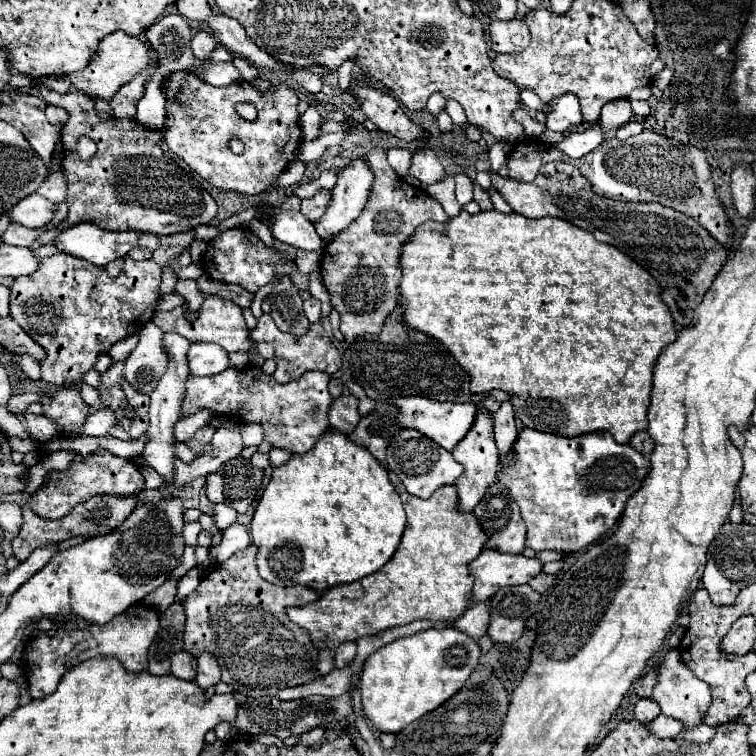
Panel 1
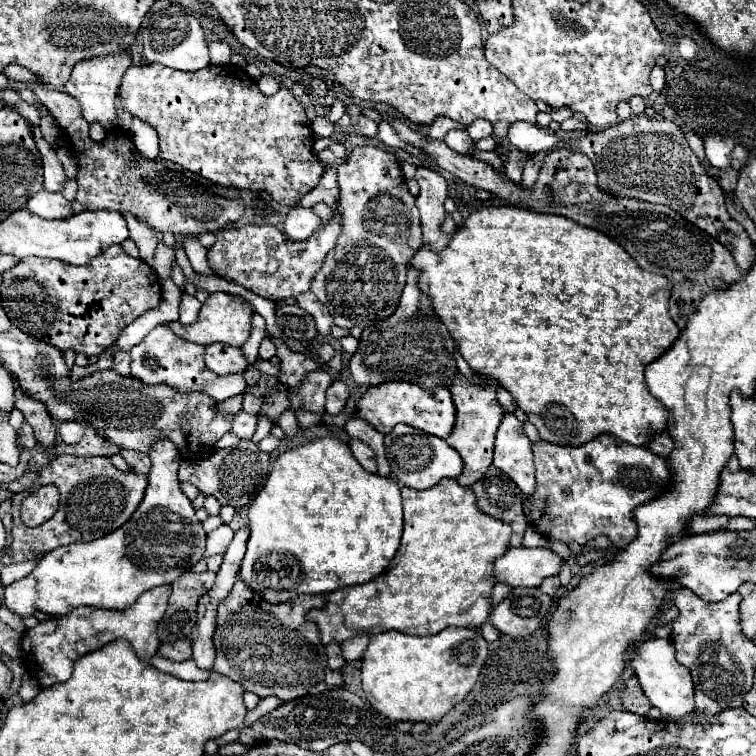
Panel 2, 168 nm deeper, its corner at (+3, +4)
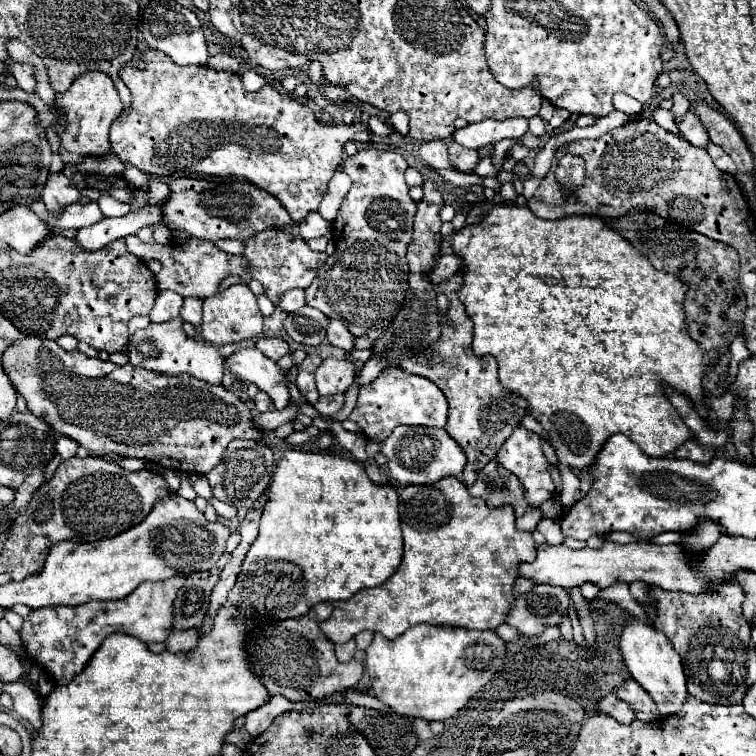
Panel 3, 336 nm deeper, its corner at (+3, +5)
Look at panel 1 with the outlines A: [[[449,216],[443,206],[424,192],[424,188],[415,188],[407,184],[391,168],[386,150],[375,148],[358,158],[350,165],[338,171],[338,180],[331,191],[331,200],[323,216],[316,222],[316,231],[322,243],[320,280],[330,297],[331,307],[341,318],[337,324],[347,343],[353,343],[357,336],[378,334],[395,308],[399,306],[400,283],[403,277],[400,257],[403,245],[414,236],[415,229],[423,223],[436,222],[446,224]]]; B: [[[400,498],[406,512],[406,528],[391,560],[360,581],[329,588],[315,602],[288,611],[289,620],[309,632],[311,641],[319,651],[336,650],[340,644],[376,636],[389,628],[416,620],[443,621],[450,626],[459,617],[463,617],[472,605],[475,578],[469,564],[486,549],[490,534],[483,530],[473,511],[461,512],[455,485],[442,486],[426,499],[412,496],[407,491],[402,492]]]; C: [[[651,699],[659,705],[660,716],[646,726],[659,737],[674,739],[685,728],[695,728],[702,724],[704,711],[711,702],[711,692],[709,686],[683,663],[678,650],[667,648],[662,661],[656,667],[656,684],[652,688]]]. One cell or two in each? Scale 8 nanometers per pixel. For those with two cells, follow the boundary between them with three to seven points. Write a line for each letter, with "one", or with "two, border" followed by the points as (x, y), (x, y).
A: two, border (358, 158), (364, 161), (372, 175), (370, 190), (358, 216), (334, 239), (323, 246)
B: one
C: two, border (660, 714), (678, 719), (685, 727)

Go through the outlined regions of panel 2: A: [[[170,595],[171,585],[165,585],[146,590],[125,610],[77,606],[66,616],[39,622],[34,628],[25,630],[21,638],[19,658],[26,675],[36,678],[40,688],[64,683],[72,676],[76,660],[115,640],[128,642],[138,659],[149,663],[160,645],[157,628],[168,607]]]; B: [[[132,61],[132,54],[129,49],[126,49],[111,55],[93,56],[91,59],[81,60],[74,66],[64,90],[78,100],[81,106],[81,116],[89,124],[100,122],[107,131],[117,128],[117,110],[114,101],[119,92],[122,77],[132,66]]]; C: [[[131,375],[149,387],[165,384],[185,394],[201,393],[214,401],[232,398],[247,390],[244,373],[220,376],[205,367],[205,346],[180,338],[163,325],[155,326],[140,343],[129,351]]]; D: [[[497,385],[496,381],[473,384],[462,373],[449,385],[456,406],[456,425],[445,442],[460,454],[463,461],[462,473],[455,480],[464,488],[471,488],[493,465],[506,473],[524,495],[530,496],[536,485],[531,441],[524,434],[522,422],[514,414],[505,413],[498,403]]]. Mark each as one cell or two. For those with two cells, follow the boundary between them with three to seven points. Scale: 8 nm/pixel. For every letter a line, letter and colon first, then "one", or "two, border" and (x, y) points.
A: one
B: one
C: one
D: two, border (504, 412), (495, 431), (492, 449), (493, 464)

